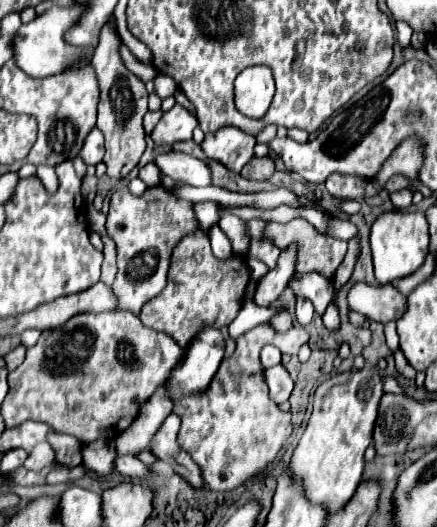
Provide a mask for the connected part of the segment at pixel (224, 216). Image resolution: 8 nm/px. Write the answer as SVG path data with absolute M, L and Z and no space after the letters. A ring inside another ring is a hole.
M220 210L220 222L218 226L226 232L226 236L232 240L232 250L236 254L246 254L248 250L248 234L246 234L246 224L234 216L228 210Z

